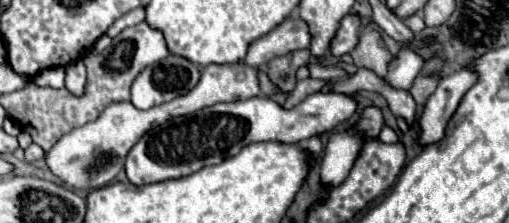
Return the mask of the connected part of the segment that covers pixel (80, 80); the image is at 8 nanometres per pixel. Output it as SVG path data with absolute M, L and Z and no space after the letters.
M74 60L66 66L66 88L72 94L82 94L82 88L86 84L86 68L82 60Z

